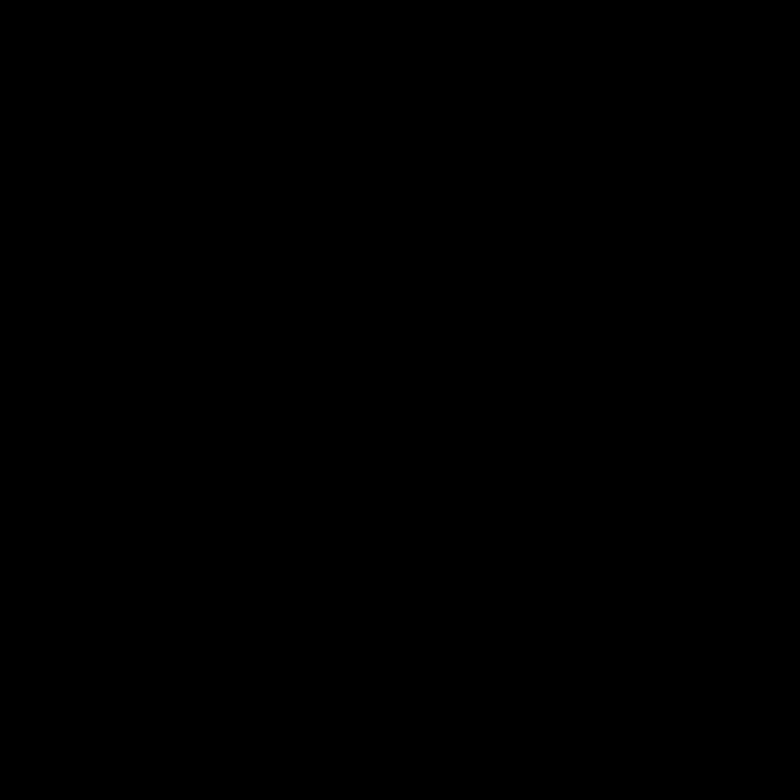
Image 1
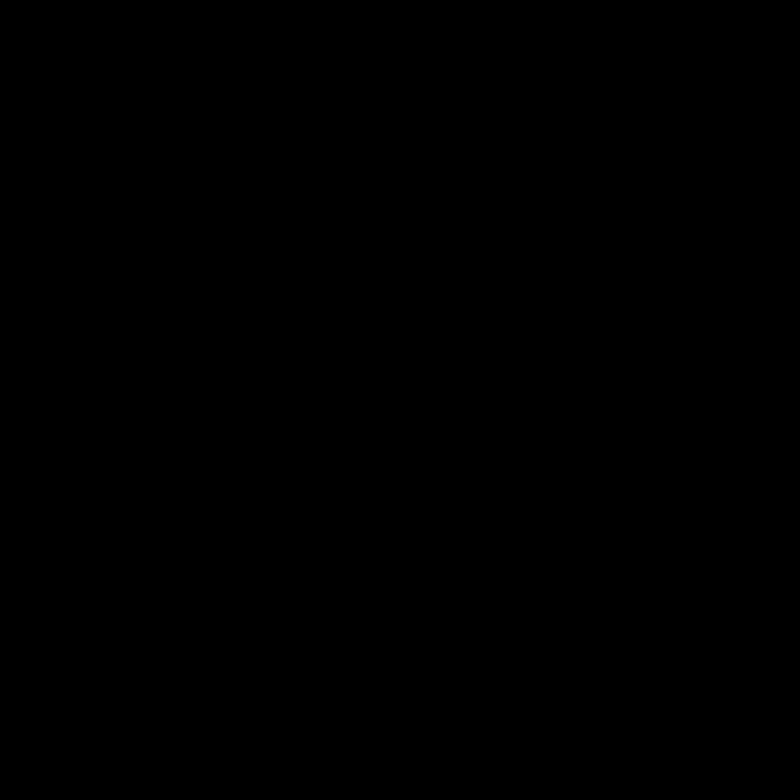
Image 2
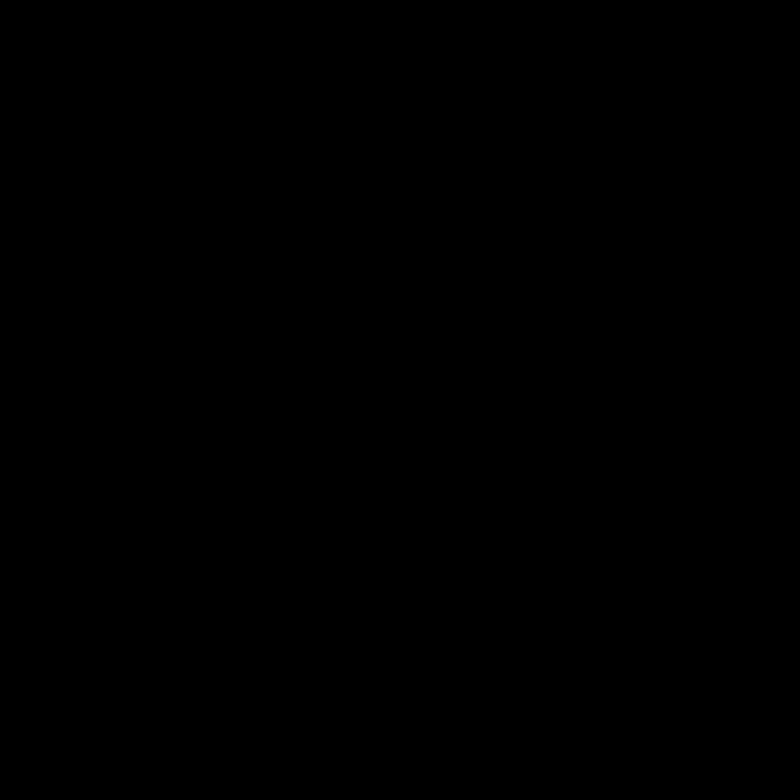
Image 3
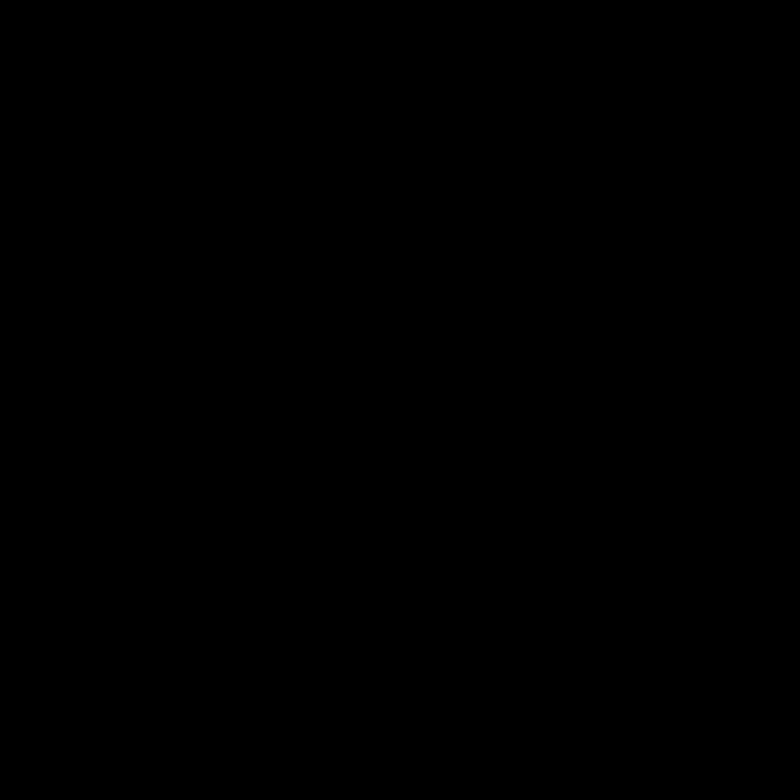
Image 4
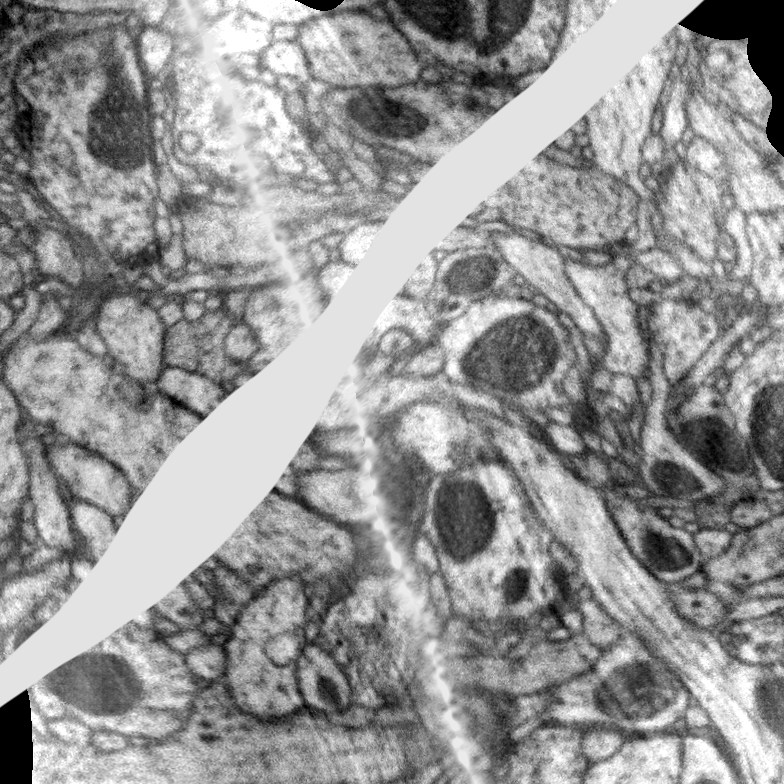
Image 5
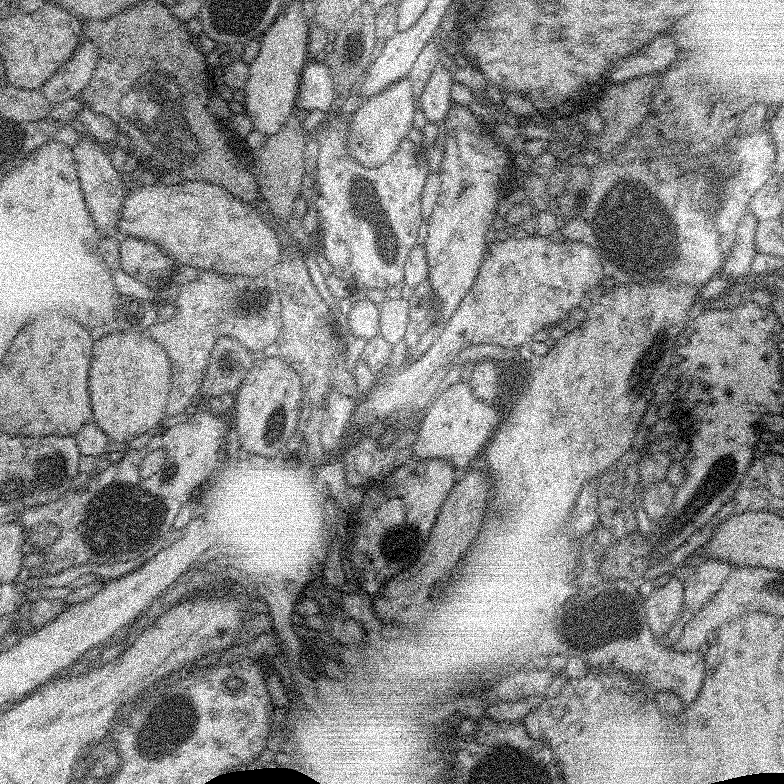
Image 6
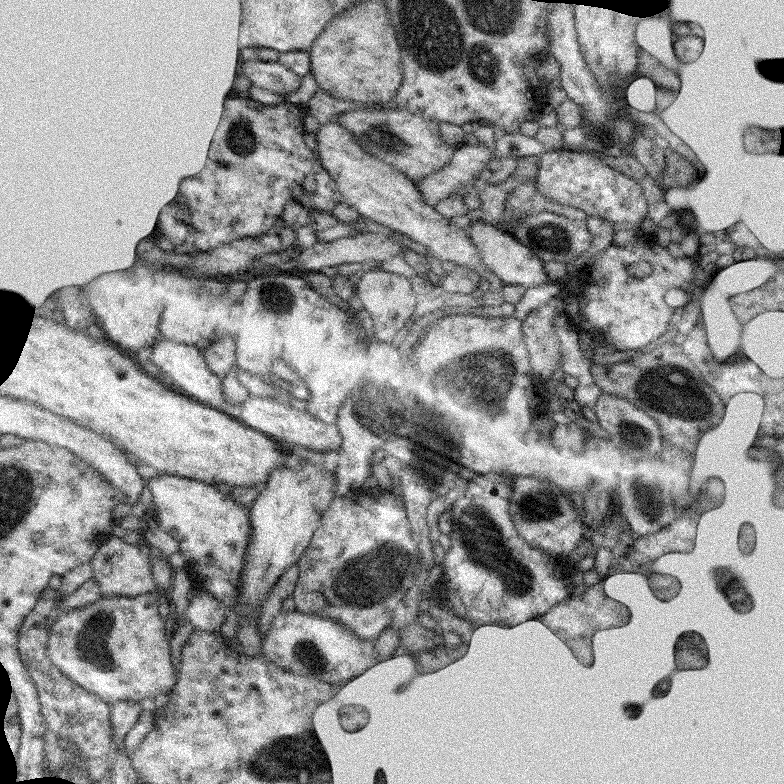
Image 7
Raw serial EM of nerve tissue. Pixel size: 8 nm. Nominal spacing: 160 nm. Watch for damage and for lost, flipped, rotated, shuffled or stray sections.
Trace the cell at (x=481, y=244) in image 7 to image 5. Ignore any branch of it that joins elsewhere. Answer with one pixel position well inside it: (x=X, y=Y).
(x=605, y=293)

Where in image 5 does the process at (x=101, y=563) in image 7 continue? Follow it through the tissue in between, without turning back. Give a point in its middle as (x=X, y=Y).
(x=15, y=599)

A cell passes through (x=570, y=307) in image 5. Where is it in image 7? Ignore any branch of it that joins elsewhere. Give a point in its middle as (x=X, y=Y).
(x=382, y=194)

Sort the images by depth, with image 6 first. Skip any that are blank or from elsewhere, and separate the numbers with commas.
6, 5, 7

